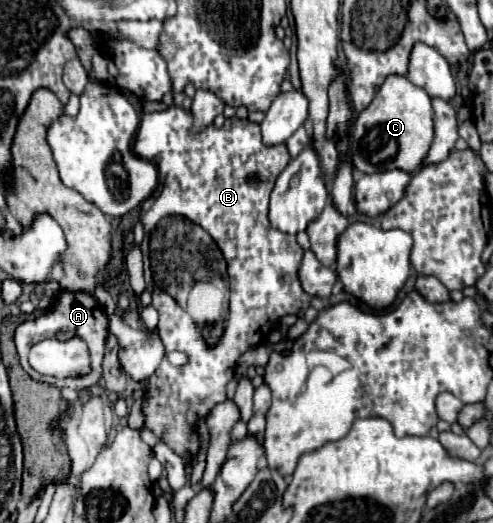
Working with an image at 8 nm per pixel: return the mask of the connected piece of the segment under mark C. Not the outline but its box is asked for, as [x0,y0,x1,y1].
[352,75,434,173]

